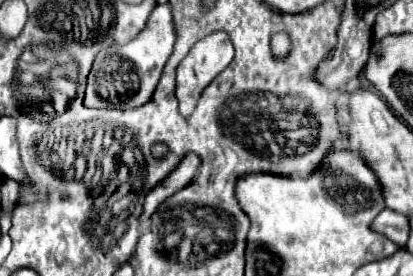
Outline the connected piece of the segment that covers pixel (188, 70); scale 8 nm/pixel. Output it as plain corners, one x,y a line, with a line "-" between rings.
215,31
207,37
203,37
201,41
197,41
193,45
193,49
187,53
187,57
181,61
181,67
176,70
176,97
179,97
179,109
181,113
187,117
191,115
199,93
231,63
233,59
233,43
229,39
229,35
225,31

